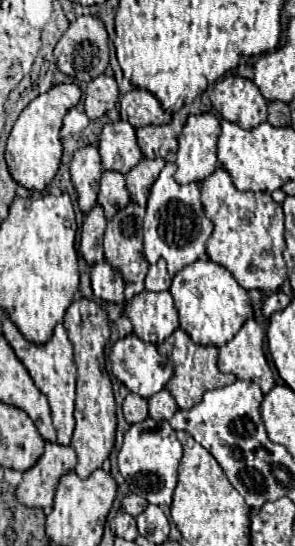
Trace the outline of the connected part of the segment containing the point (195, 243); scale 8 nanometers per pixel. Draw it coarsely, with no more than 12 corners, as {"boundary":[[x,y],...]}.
{"boundary":[[167,162],[151,186],[145,258],[175,276],[213,232],[197,184]]}

